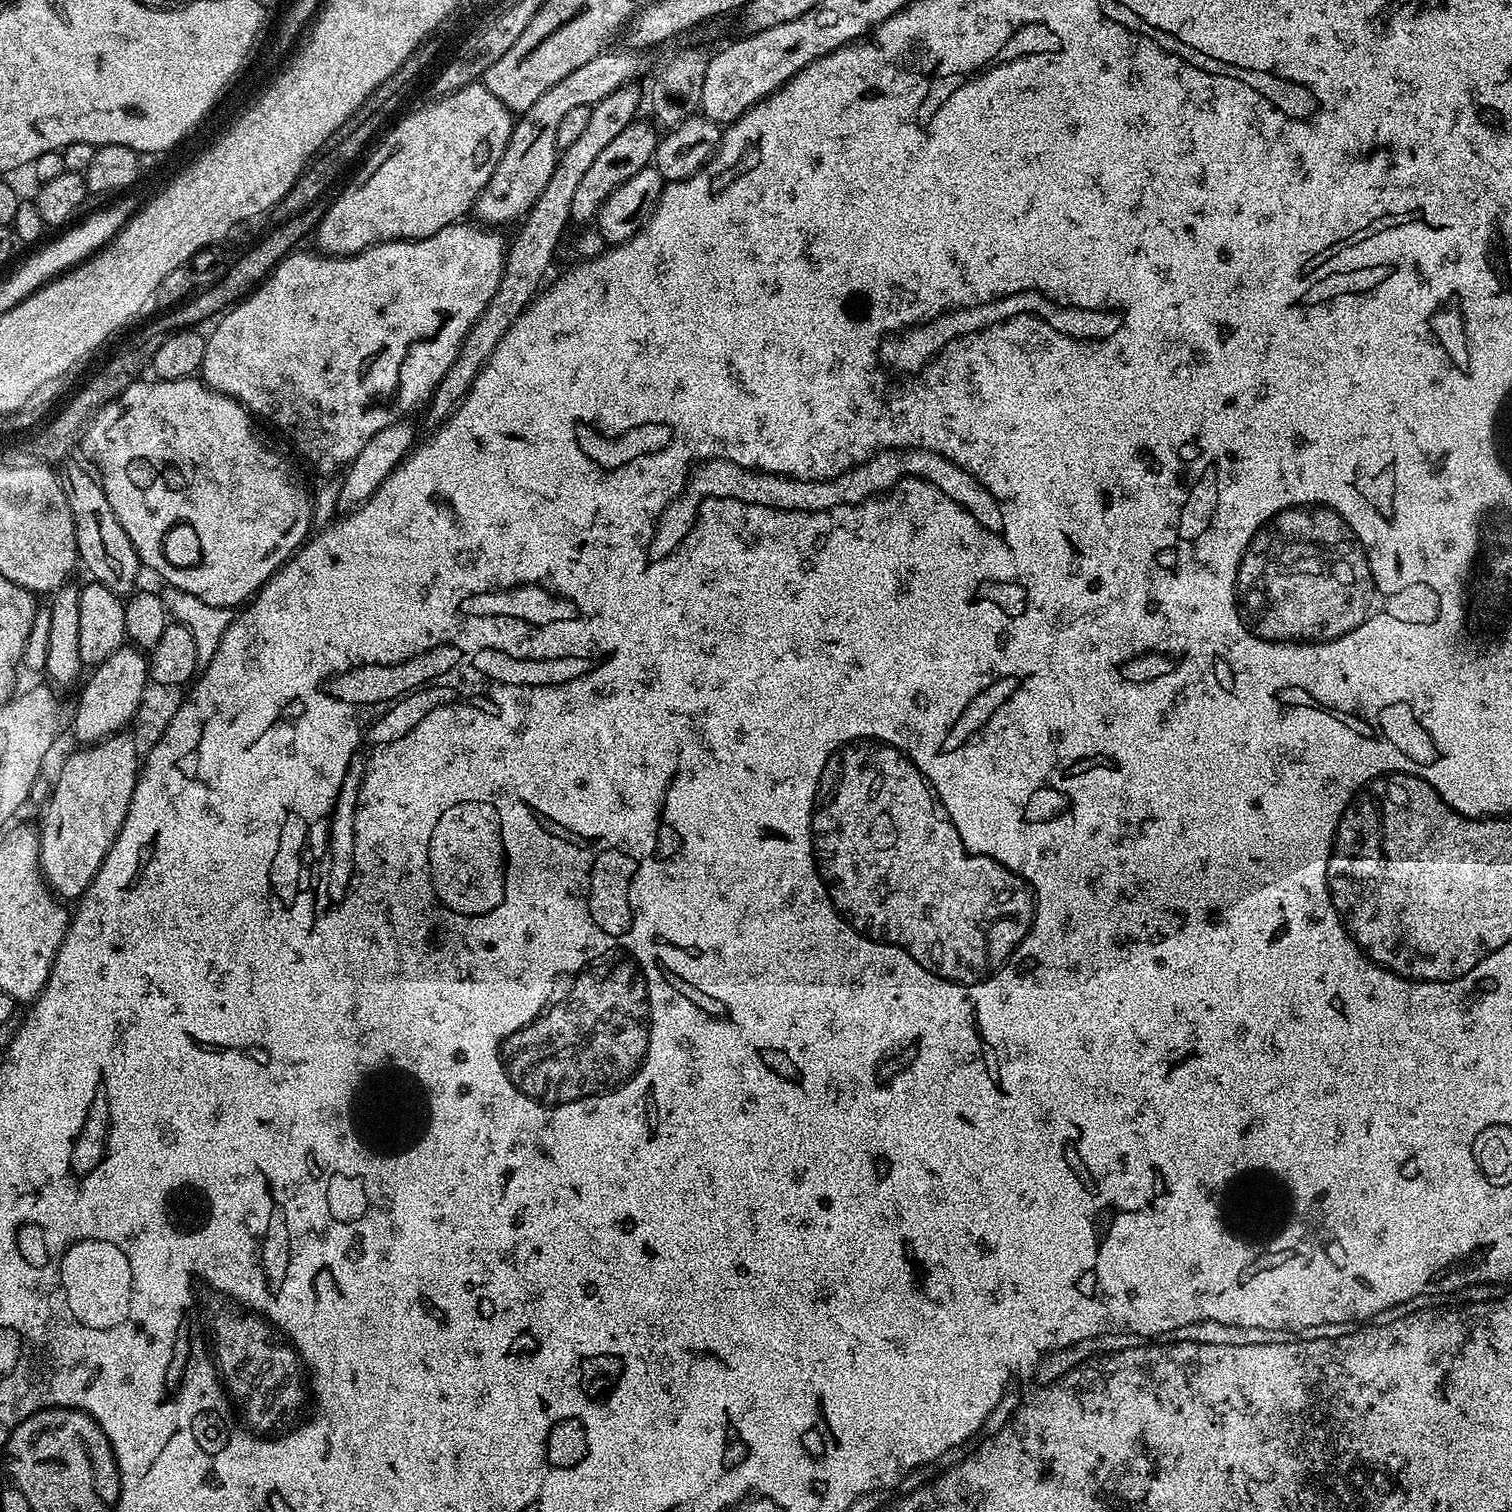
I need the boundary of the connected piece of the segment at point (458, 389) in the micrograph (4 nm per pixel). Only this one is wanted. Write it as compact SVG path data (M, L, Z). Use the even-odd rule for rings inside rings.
M636 86L614 90L614 94L602 98L602 102L591 105L592 113L586 131L571 146L566 146L559 153L554 174L550 174L550 182L546 182L546 190L538 194L538 202L534 202L528 215L523 217L516 238L513 242L511 240L507 247L502 278L498 290L494 290L494 298L490 298L480 320L474 322L474 326L466 334L458 358L450 362L450 370L446 370L439 386L432 392L432 398L426 405L426 413L428 412L428 420L432 426L443 424L456 411L459 404L464 401L464 396L470 390L474 378L478 378L484 363L490 358L490 354L494 354L494 346L502 342L506 330L510 330L512 323L536 299L545 283L544 275L547 274L548 267L551 266L552 259L560 248L564 227L572 220L570 202L574 202L578 182L582 182L586 170L590 170L594 158L598 158L598 154L606 150L607 144L614 142L614 138L618 138L618 134L622 134L622 130L626 130L626 126L630 126L632 121L637 119L639 112L636 111L639 108L640 92Z

